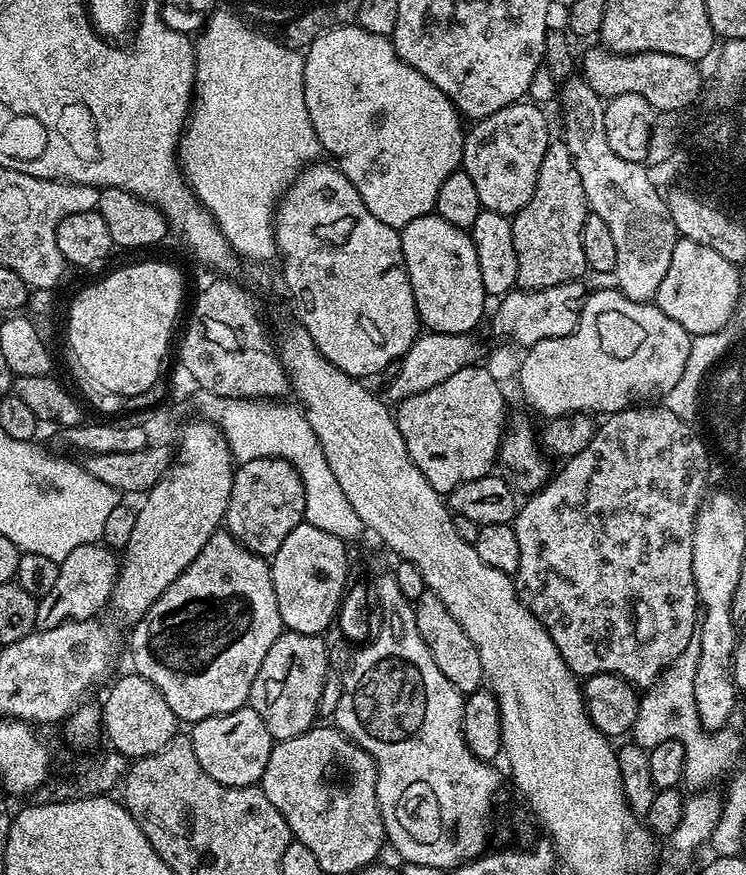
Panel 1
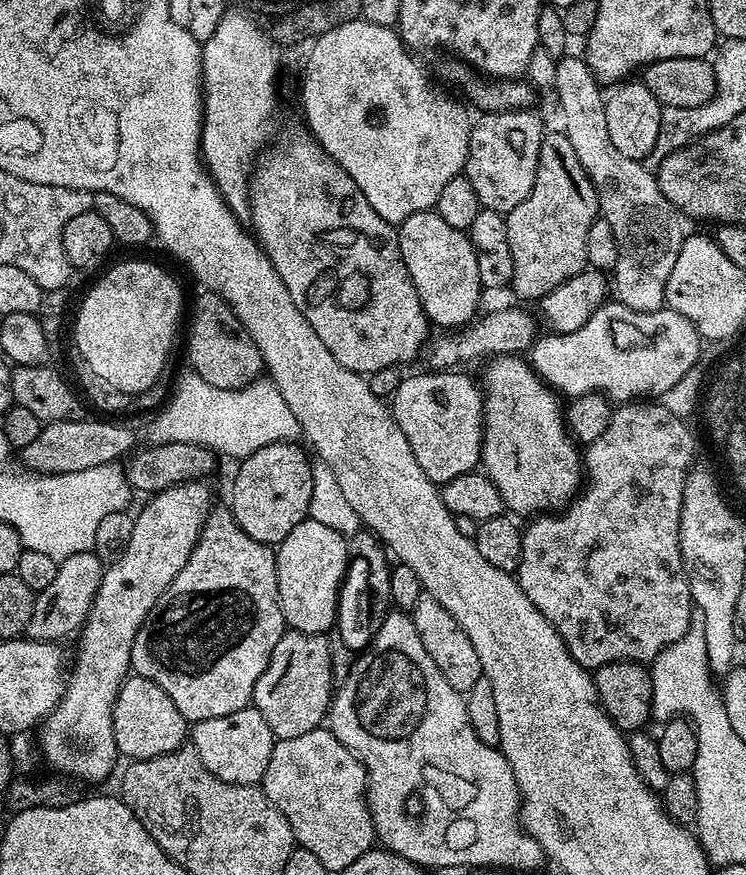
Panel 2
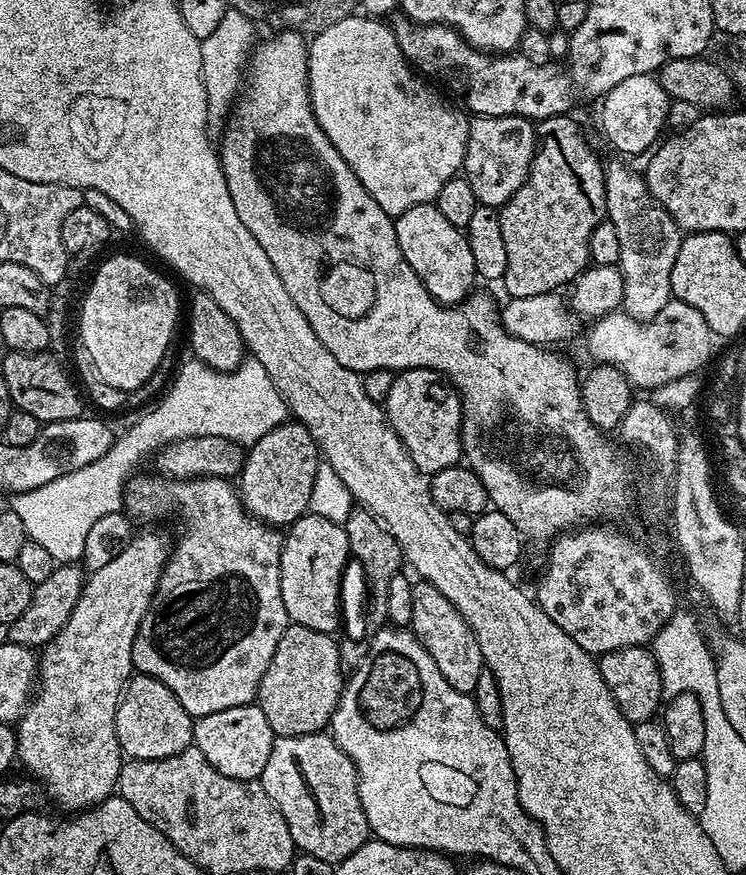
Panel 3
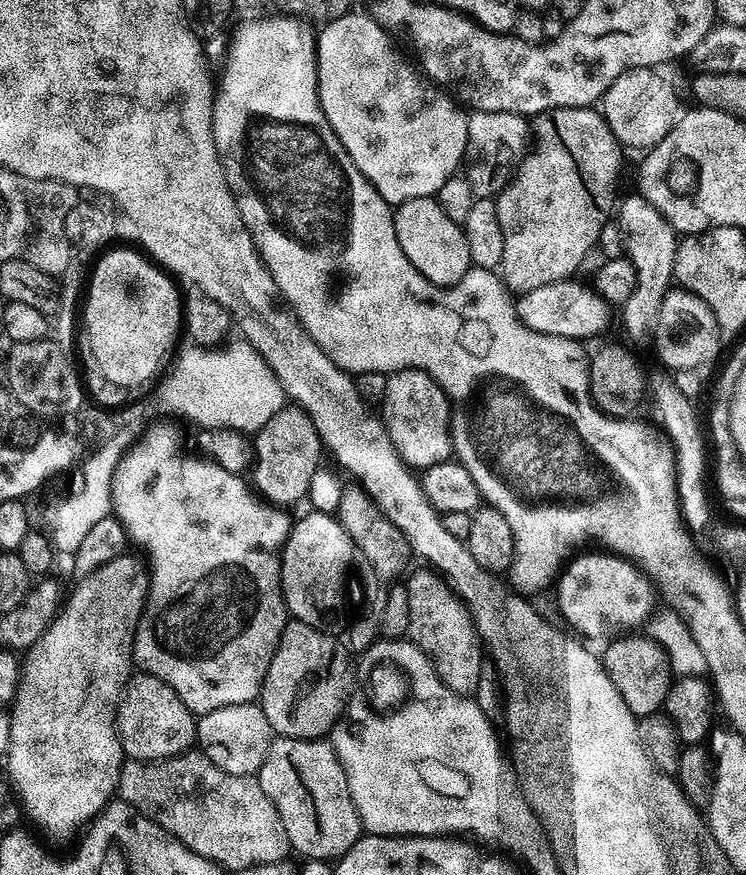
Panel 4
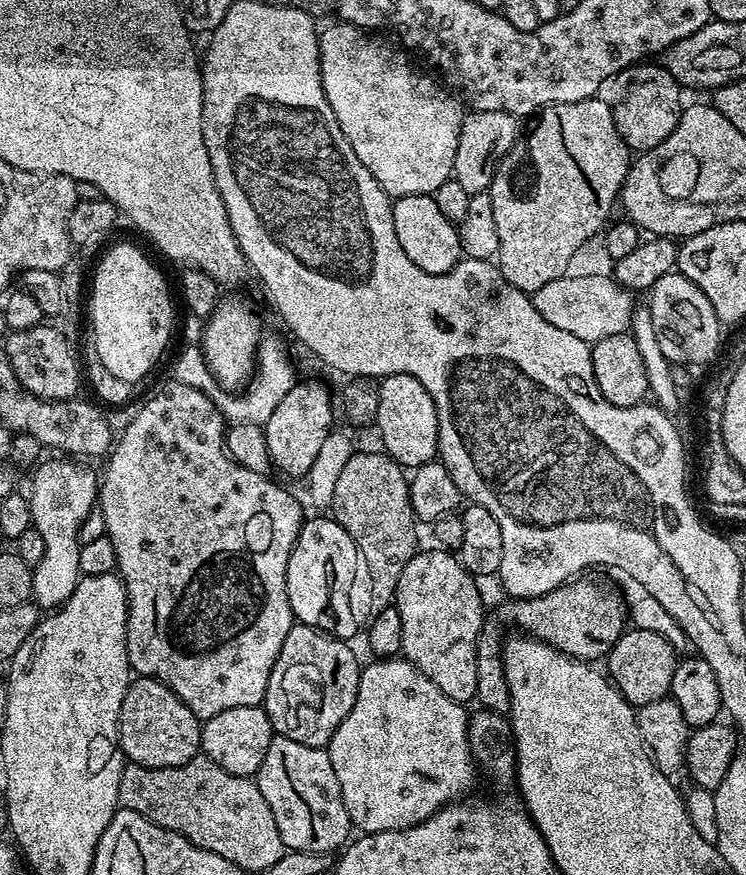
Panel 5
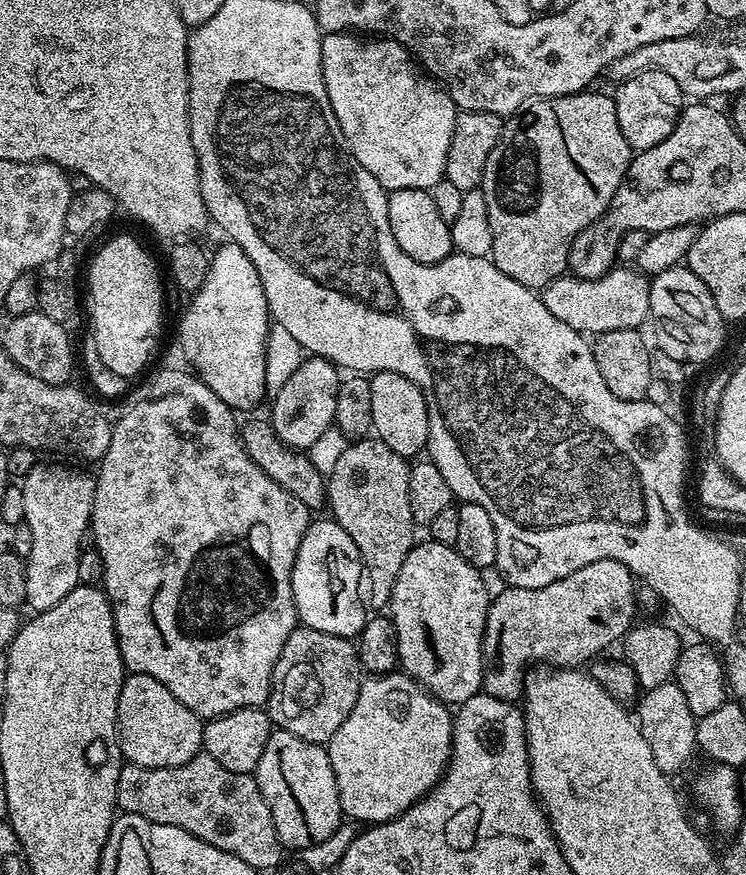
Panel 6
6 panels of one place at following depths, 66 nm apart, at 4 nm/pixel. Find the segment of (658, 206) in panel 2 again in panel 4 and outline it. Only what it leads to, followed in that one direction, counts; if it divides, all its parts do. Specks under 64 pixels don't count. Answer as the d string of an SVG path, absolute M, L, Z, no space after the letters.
M641 196L621 201L618 208L618 223L624 231L627 259L636 268L634 293L620 310L622 322L632 341L649 345L656 330L658 314L661 312L662 298L670 290L674 278L673 260L679 244L678 234Z

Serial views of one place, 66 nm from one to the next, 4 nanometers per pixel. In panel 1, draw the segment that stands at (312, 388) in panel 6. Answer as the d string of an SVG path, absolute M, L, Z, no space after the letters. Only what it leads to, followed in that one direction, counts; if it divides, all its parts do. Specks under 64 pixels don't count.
M254 458L232 473L230 502L224 512L226 530L255 556L271 558L286 534L304 520L304 483L294 466L278 458Z

